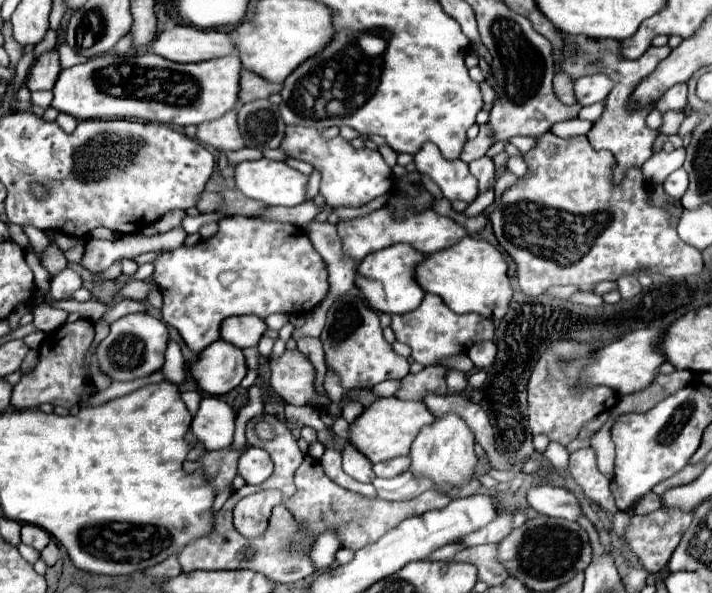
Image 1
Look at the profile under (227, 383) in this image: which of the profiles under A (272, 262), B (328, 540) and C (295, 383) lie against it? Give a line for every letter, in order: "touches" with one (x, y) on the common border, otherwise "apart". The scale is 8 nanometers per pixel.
A: touches (208, 345)
B: apart
C: apart

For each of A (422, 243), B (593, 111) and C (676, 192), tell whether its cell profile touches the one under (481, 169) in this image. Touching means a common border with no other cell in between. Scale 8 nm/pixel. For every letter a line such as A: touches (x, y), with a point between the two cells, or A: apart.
A: apart
B: apart
C: apart

